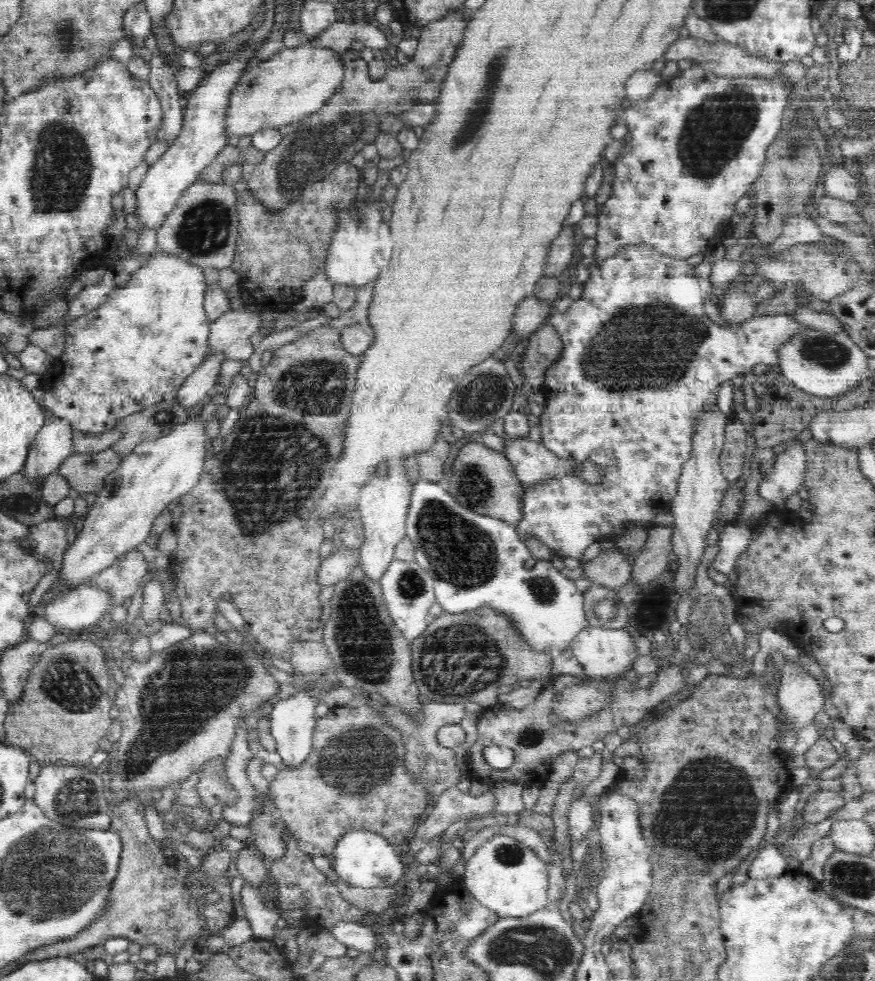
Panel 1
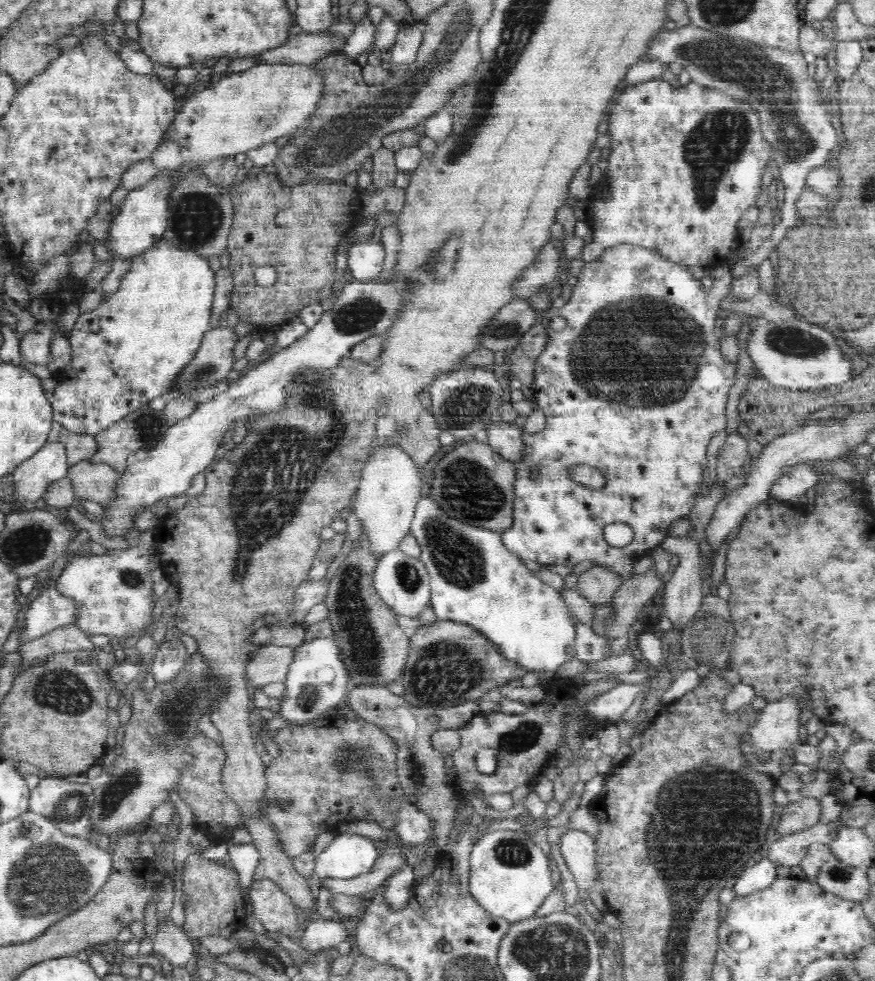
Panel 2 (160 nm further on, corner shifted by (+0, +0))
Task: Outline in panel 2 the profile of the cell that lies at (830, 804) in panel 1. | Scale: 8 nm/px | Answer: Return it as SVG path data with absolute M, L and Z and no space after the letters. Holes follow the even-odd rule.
M792 798L781 812L780 820L775 827L775 838L802 832L817 824L819 818L820 803L818 799Z

